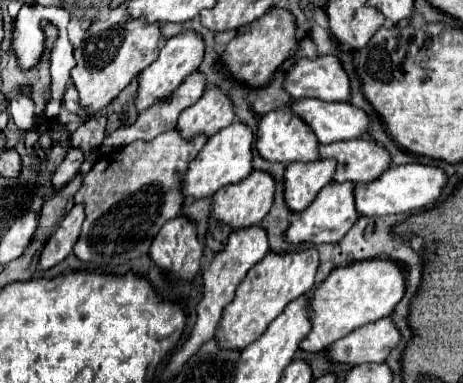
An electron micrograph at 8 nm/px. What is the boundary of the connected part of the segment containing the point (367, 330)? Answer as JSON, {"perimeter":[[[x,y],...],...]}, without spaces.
{"perimeter":[[[382,318],[380,322],[360,326],[346,338],[334,342],[326,358],[336,364],[364,364],[364,362],[384,362],[390,350],[400,342],[400,332],[392,324],[390,318]]]}

